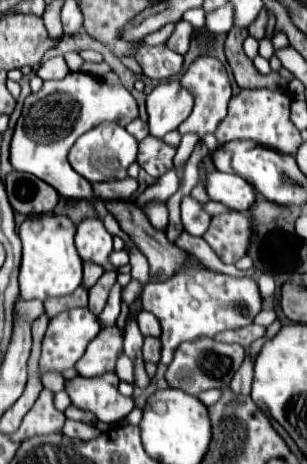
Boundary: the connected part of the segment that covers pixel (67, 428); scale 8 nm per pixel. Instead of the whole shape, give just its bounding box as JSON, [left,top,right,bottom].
[62,419,100,441]

